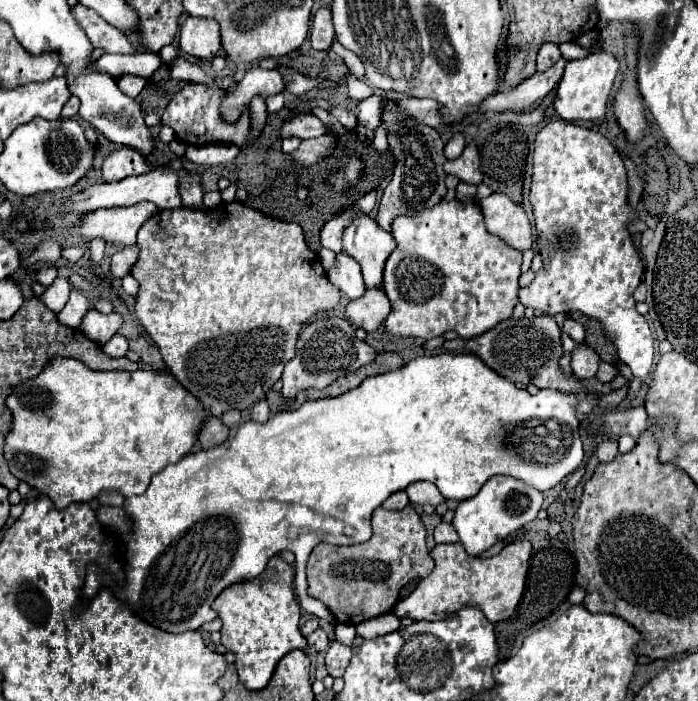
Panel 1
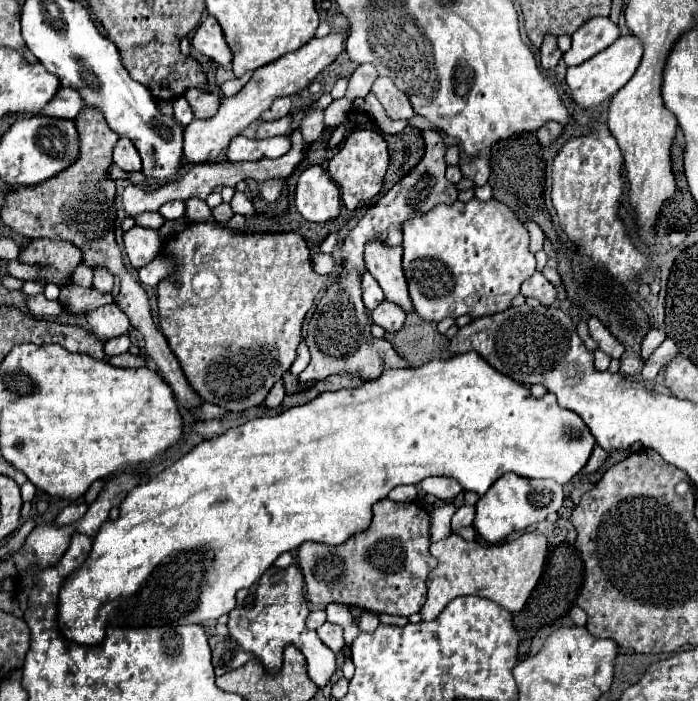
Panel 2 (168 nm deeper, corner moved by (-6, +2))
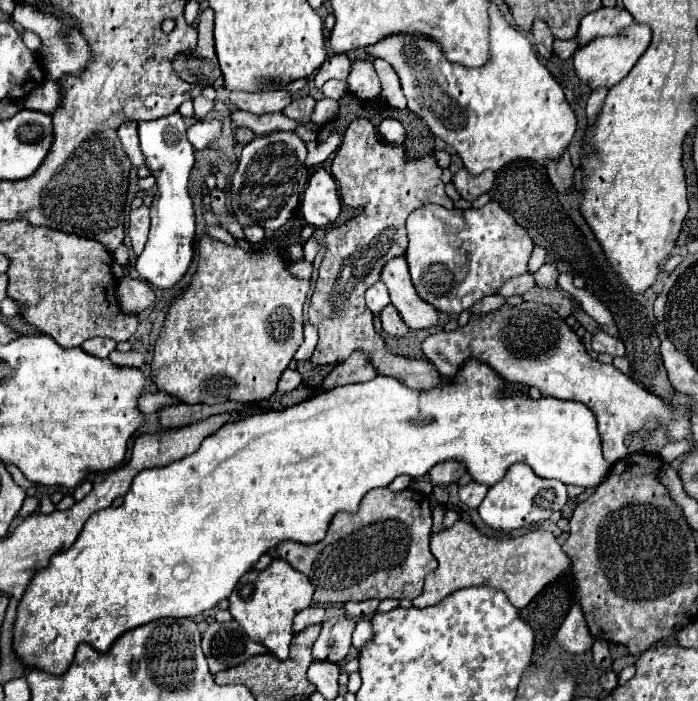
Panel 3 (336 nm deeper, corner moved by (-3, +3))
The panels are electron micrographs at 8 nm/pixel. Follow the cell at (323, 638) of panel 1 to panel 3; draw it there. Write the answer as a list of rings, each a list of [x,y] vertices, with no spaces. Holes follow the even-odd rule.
[[[333,617],[321,625],[321,633],[313,643],[313,659],[339,663],[347,657],[351,649],[351,633],[355,629],[355,619]]]

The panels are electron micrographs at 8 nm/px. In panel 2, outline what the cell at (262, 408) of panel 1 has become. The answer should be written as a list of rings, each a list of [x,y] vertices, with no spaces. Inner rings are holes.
[[[278,380],[278,382],[272,386],[270,394],[266,396],[264,404],[266,404],[266,406],[270,406],[270,408],[276,408],[276,406],[280,406],[280,404],[282,404],[284,396],[286,396],[286,390],[284,390],[284,380]]]

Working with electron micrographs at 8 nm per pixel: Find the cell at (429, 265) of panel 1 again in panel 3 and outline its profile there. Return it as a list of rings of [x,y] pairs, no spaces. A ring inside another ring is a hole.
[[[489,201],[481,209],[445,209],[441,205],[423,205],[407,217],[407,239],[409,245],[405,259],[415,291],[423,301],[443,313],[461,313],[471,309],[483,297],[497,293],[509,279],[529,273],[527,263],[533,249],[533,239],[509,213],[499,207],[497,201]]]

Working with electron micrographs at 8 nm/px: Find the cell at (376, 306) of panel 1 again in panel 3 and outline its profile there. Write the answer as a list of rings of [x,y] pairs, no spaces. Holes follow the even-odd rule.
[[[387,305],[383,311],[381,311],[381,323],[383,323],[383,329],[389,333],[389,335],[395,335],[395,337],[403,337],[409,327],[405,325],[405,321],[401,319],[401,315],[397,313],[397,309],[393,305]]]

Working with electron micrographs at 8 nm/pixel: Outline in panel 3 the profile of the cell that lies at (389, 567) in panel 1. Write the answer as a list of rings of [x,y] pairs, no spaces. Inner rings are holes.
[[[373,489],[371,493],[367,493],[367,497],[363,497],[363,505],[359,509],[359,513],[351,515],[351,513],[337,513],[335,515],[335,521],[331,521],[331,529],[327,531],[327,537],[315,545],[303,545],[303,543],[297,543],[297,541],[283,541],[283,545],[277,547],[279,555],[285,557],[285,561],[289,561],[297,571],[305,573],[309,577],[309,581],[313,583],[315,587],[315,593],[313,593],[313,601],[317,603],[345,603],[345,601],[363,601],[363,599],[407,599],[407,601],[413,601],[415,597],[419,597],[423,593],[423,581],[425,581],[425,575],[429,575],[431,571],[435,571],[437,567],[437,559],[431,555],[429,551],[429,535],[431,535],[431,507],[429,507],[429,501],[423,499],[423,495],[419,495],[417,491],[413,489],[403,489],[403,491],[389,491],[389,489]]]

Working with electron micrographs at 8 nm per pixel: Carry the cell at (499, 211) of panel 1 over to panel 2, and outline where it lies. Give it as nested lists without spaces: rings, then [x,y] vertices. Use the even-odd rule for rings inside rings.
[[[524,222],[524,226],[526,226],[528,232],[530,232],[530,250],[536,254],[536,252],[542,250],[542,246],[544,246],[544,232],[542,232],[540,226],[534,224],[534,222]]]

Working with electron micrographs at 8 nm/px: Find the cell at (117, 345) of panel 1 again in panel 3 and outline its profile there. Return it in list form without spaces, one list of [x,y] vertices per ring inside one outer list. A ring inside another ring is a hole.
[[[97,337],[97,339],[87,339],[81,349],[87,351],[89,355],[95,355],[95,357],[109,357],[111,351],[115,351],[115,341],[113,339],[107,339],[107,337]]]

